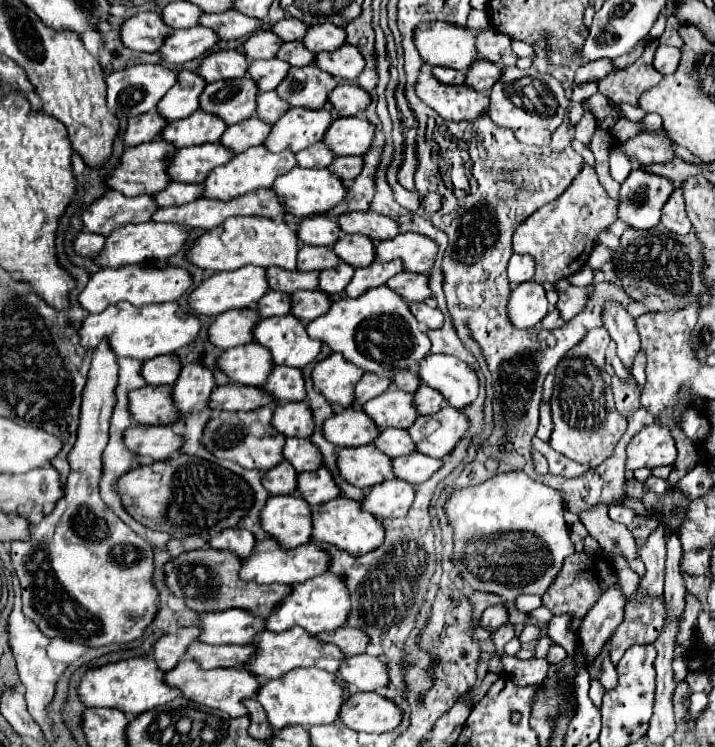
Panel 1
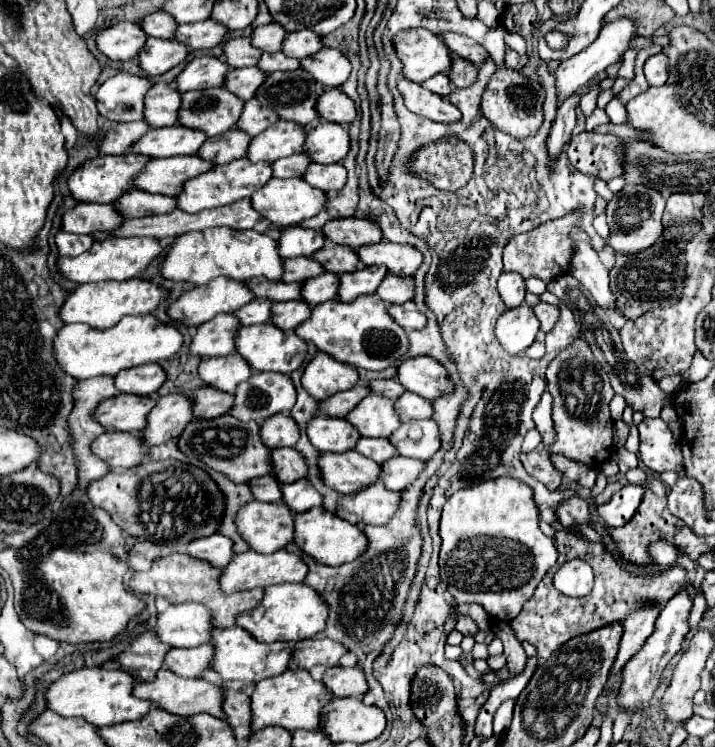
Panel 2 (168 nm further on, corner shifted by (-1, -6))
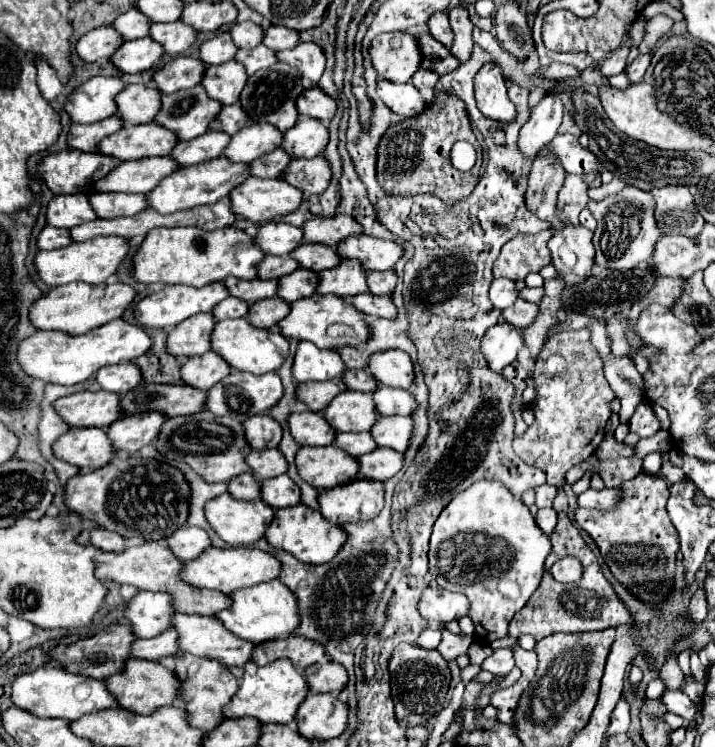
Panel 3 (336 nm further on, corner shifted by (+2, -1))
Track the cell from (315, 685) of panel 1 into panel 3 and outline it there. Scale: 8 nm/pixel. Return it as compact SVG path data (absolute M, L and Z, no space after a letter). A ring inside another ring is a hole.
M277 659L265 667L257 667L253 673L245 673L243 681L223 711L241 711L241 713L223 713L225 717L255 717L261 723L293 723L301 701L307 697L307 681L301 671L293 667L291 661Z

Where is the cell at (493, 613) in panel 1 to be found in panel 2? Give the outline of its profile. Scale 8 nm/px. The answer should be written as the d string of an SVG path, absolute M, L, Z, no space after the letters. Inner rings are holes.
M460 616L456 622L456 630L460 630L464 636L476 636L478 624L470 616Z

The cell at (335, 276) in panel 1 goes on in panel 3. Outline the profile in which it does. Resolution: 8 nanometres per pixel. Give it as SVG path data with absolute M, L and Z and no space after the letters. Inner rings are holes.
M297 269L295 273L289 273L285 277L279 277L277 285L277 297L281 297L287 303L293 303L301 297L309 297L317 289L317 273L309 269Z

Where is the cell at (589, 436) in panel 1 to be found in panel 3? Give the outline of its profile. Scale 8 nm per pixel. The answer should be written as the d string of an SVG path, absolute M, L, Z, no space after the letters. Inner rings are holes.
M587 327L579 331L559 331L551 335L545 341L541 353L537 355L533 381L537 395L529 405L529 409L535 413L535 421L521 437L513 439L513 449L525 463L541 469L547 475L549 485L559 487L565 485L565 473L573 465L589 459L595 453L597 445L603 441L605 437L603 429L605 429L605 421L611 415L611 401L615 399L615 393L611 391L603 375L603 361L591 343L591 331Z

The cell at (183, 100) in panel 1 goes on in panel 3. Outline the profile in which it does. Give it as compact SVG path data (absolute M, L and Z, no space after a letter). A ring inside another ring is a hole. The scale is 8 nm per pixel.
M125 85L125 89L115 97L115 107L123 123L141 125L153 121L153 113L157 113L157 105L161 105L159 101L161 93L153 87Z

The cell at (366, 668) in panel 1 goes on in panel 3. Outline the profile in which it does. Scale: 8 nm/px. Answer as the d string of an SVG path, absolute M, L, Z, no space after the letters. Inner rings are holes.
M321 661L303 671L311 693L337 693L347 685L347 671L333 663Z

